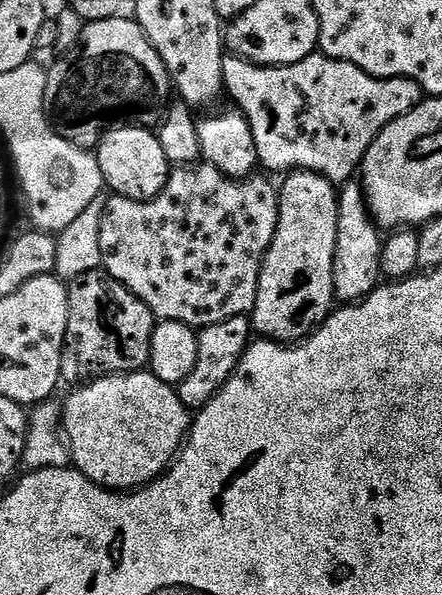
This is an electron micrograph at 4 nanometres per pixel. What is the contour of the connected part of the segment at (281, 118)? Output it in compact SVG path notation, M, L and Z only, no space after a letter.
M322 52L310 54L292 66L256 66L243 58L223 59L223 85L234 105L253 128L259 166L267 170L294 172L308 170L336 184L352 181L377 135L393 120L405 116L424 101L421 87L408 78L374 78L352 62L329 58Z

